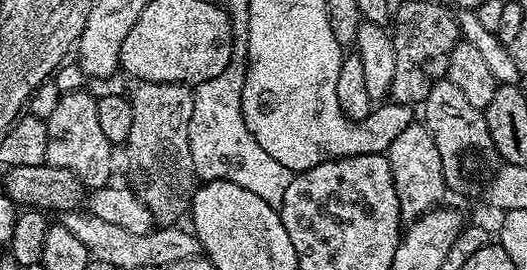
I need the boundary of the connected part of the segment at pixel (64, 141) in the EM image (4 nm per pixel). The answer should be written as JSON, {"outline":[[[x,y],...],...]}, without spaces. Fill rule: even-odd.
{"outline":[[[88,90],[64,92],[53,115],[46,120],[49,131],[46,164],[69,169],[86,188],[92,190],[110,184],[115,153],[110,141],[104,138],[96,118],[96,106],[97,100]]]}

